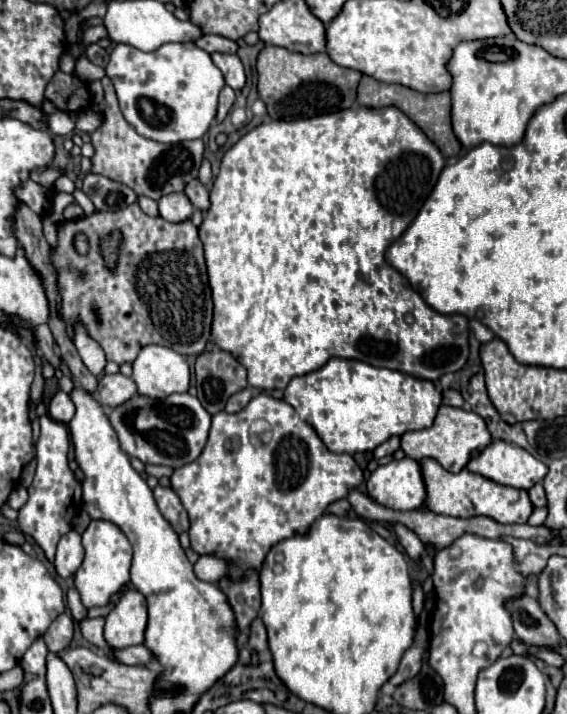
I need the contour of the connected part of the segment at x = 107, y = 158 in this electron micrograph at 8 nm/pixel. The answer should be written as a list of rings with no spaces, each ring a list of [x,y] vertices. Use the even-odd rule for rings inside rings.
[[[103,77],[101,83],[105,89],[105,101],[103,101],[105,121],[95,131],[95,135],[91,135],[91,143],[95,147],[95,157],[91,159],[93,161],[91,173],[99,173],[99,175],[105,175],[113,181],[125,183],[137,195],[145,195],[145,197],[151,197],[155,201],[167,193],[183,191],[187,181],[195,179],[199,173],[199,165],[203,161],[203,141],[193,139],[193,141],[165,145],[165,143],[151,141],[147,137],[141,137],[123,119],[119,105],[117,105],[115,89],[113,89],[109,77]]]

